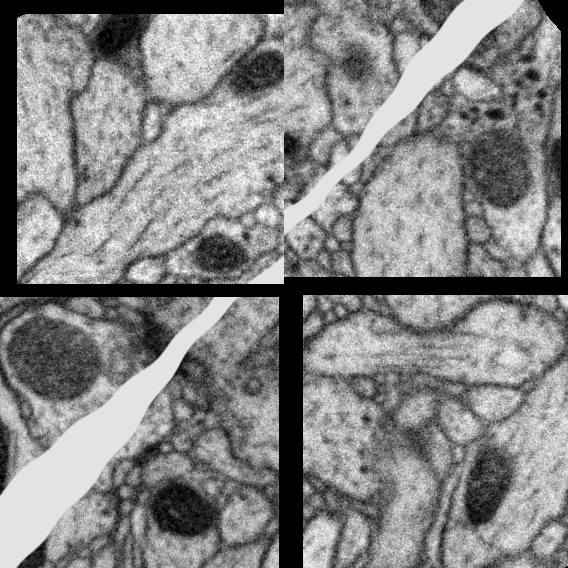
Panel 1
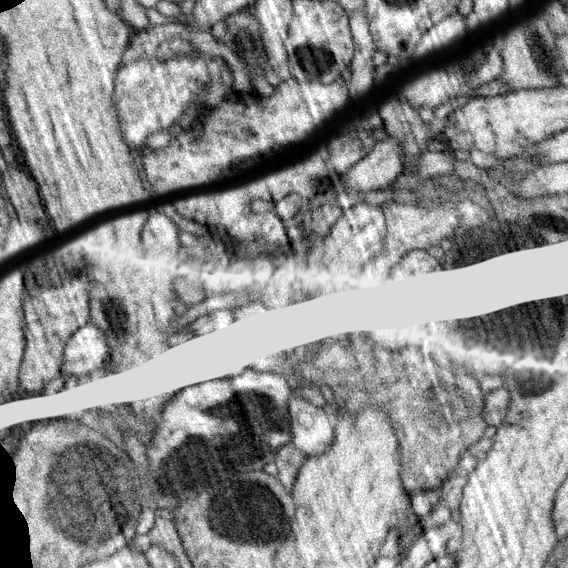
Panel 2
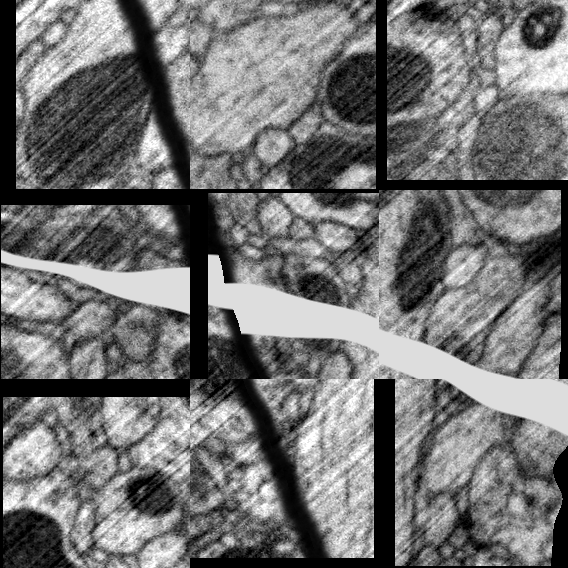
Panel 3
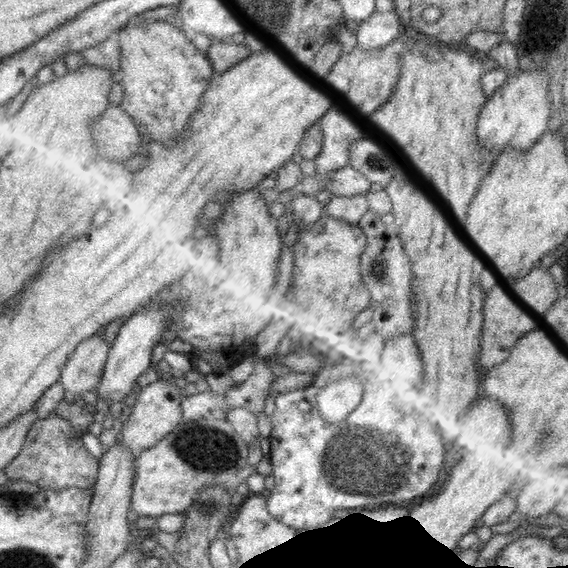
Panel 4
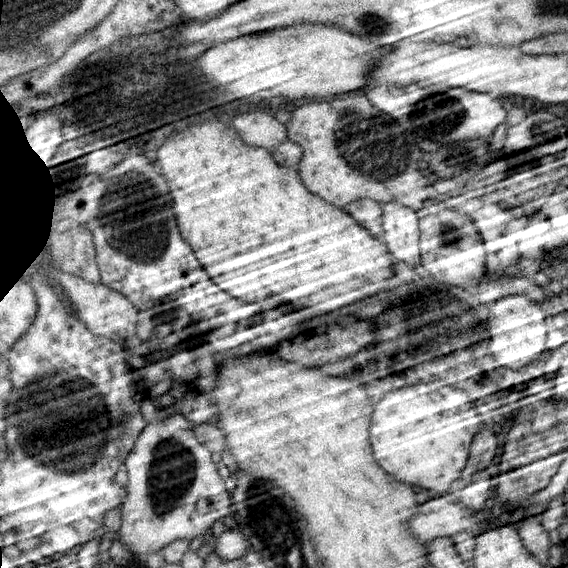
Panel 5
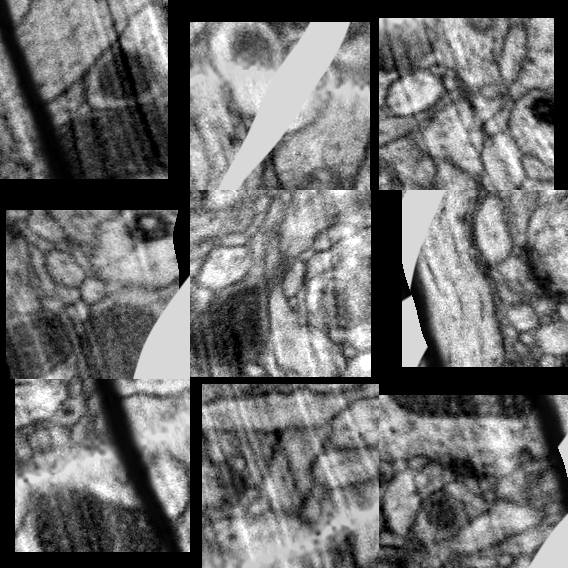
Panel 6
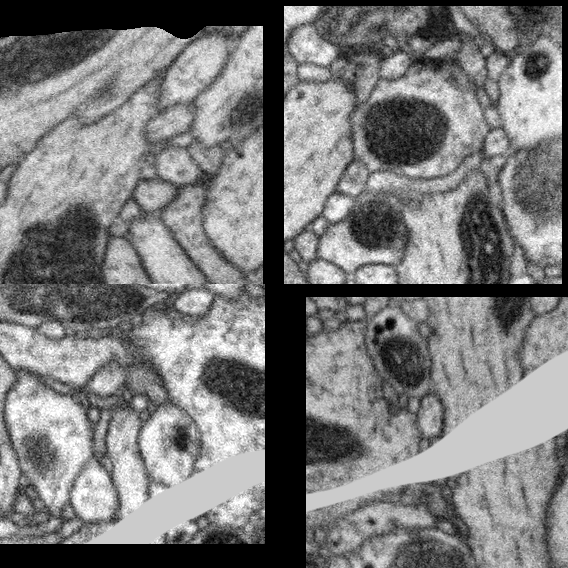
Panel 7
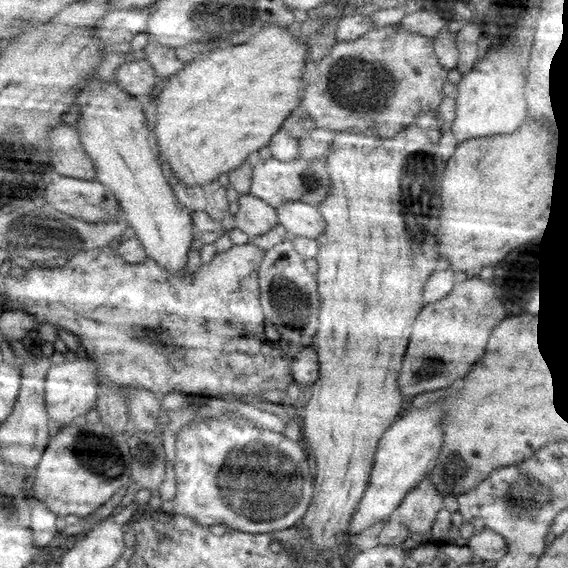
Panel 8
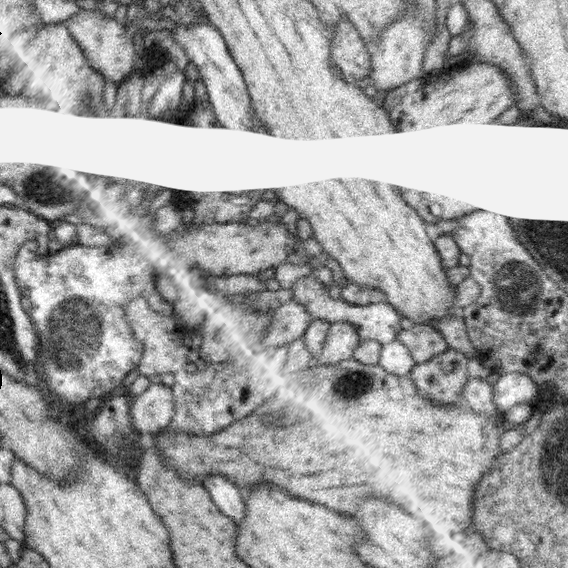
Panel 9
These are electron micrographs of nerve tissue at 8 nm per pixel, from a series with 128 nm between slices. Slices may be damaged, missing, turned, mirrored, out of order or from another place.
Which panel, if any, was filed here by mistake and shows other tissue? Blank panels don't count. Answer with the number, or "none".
5

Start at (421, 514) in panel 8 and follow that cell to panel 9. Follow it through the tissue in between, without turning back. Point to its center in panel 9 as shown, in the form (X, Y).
(5, 505)

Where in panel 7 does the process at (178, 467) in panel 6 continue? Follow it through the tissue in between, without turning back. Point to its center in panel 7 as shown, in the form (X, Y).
(430, 414)

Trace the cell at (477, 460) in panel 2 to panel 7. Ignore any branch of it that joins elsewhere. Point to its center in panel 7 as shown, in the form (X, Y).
(174, 166)

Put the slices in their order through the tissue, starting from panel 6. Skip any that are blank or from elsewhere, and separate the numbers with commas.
6, 2, 3, 7, 8, 1, 4, 9

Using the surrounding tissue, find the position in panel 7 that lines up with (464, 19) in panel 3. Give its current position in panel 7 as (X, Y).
(465, 64)

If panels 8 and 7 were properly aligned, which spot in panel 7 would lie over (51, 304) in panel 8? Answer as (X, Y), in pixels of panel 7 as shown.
(125, 368)

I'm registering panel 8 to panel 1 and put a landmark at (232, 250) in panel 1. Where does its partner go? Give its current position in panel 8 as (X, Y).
(287, 295)

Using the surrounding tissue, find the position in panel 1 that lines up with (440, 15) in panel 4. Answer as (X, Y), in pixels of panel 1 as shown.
(377, 2)

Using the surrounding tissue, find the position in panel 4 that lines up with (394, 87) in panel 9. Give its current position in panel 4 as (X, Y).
(124, 128)

